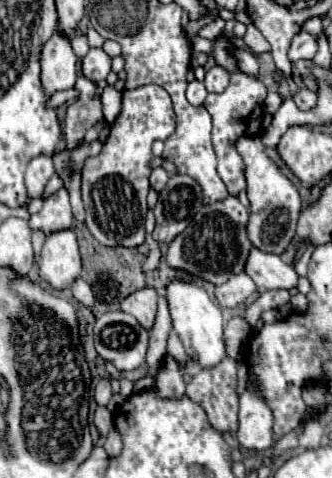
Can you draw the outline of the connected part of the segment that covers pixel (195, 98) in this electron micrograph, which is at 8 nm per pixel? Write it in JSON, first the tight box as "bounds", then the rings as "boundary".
{"bounds":[187,80,207,106],"boundary":[[[193,80],[189,82],[187,86],[187,100],[193,104],[193,106],[201,106],[207,98],[207,90],[205,90],[205,84],[199,82],[199,80]]]}

